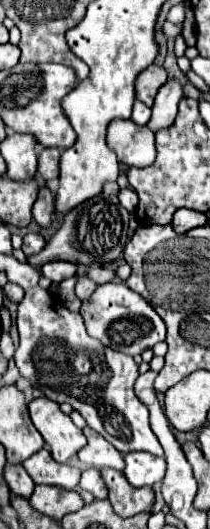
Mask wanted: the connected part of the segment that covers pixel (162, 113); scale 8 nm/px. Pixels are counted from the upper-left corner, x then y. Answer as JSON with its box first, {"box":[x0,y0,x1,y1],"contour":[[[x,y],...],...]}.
{"box":[147,79,183,131],"contour":[[[169,79],[161,89],[157,91],[155,103],[153,103],[153,115],[147,123],[153,131],[165,129],[175,121],[177,105],[183,99],[183,85],[177,79]]]}

